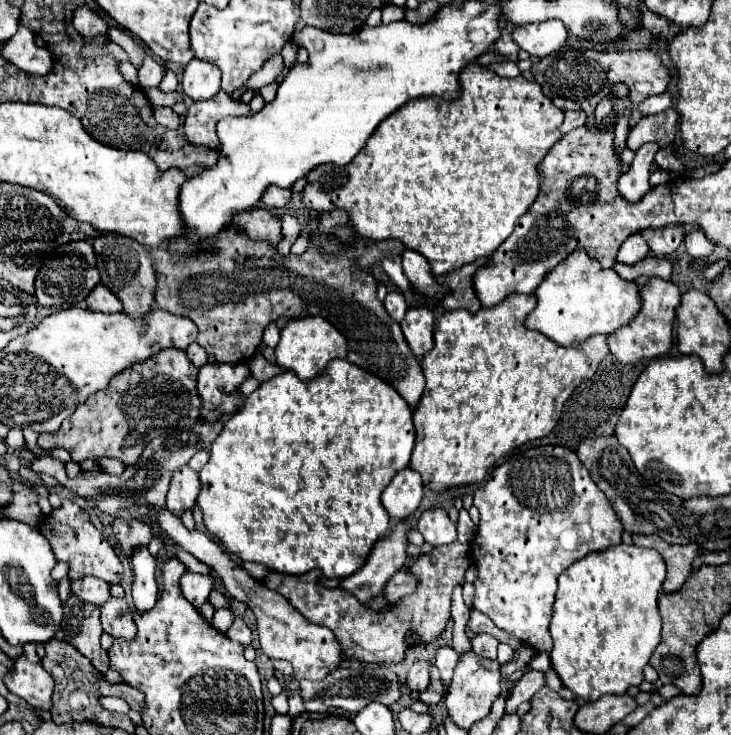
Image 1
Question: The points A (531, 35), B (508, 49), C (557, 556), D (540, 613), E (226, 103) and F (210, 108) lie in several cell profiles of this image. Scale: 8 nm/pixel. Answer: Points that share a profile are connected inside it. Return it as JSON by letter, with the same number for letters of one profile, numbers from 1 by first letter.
{"A":1,"B":2,"C":3,"D":3,"E":4,"F":4}

